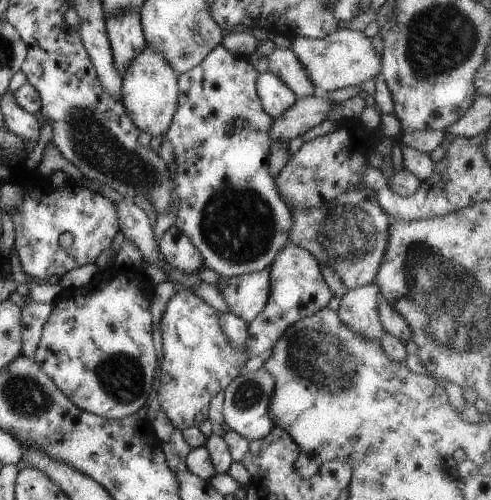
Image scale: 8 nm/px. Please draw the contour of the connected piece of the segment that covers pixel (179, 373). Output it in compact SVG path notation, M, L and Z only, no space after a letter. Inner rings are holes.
M189 289L175 290L165 304L159 322L163 357L159 362L158 393L161 411L179 431L188 427L198 428L208 418L209 404L233 378L240 376L241 369L250 358L245 346L242 351L229 342L220 326L219 315Z

